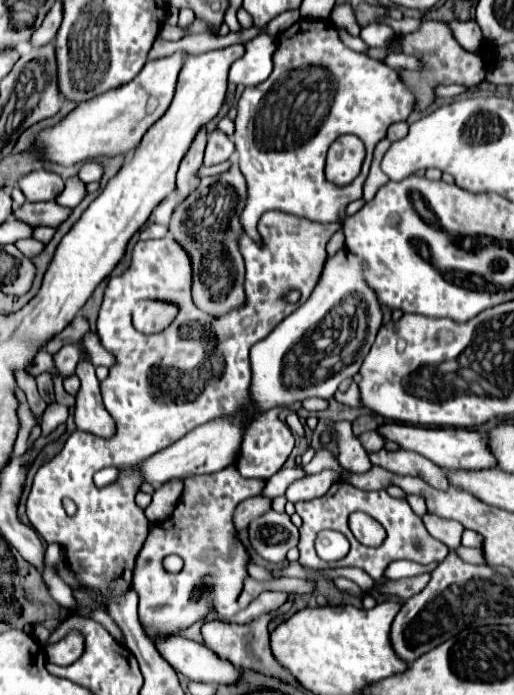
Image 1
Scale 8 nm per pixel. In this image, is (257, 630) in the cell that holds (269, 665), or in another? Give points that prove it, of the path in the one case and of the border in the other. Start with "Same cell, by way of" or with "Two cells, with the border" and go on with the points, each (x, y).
Same cell, by way of (258, 648)

